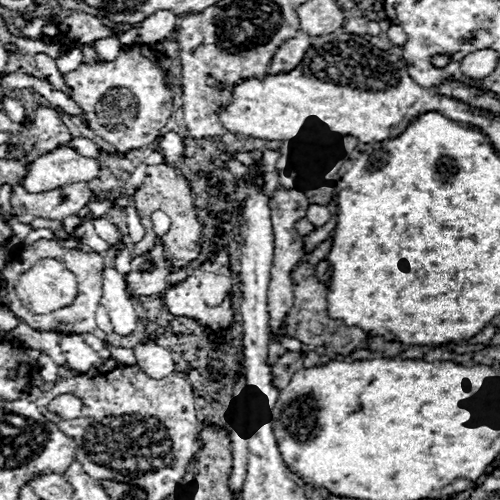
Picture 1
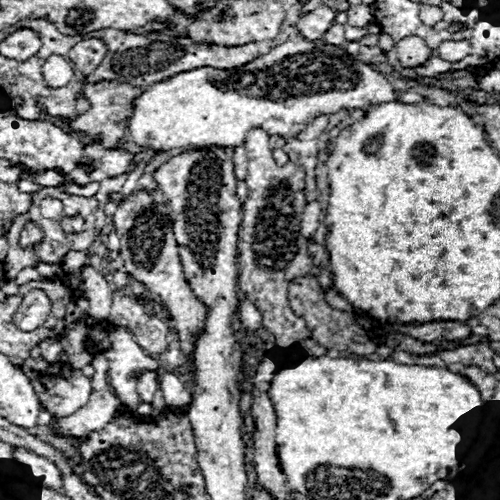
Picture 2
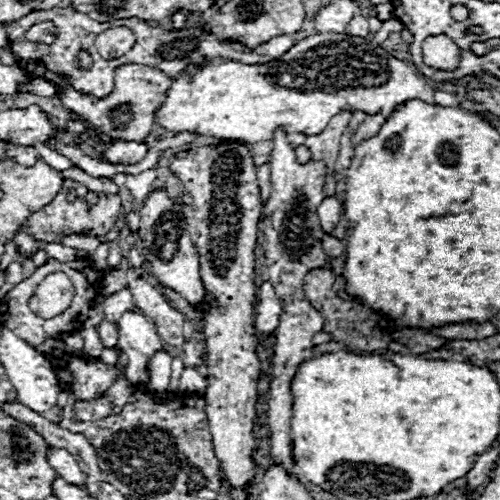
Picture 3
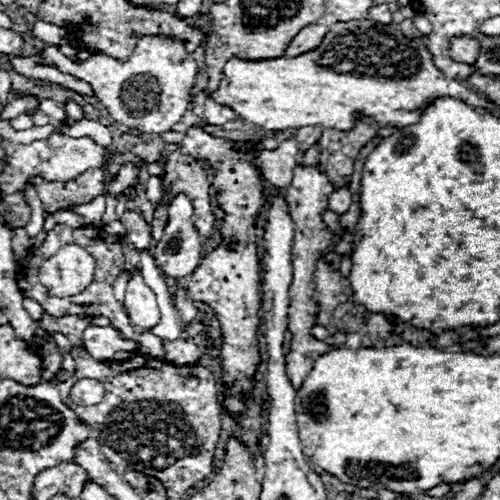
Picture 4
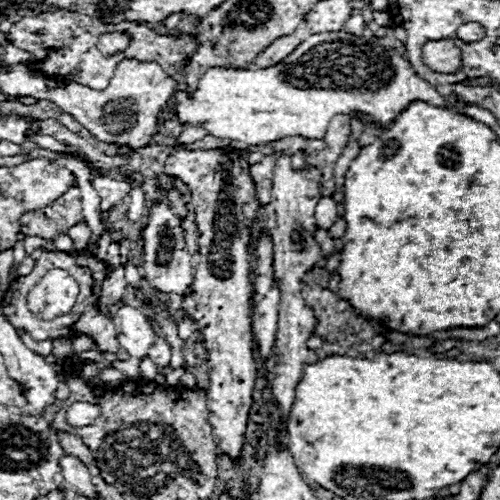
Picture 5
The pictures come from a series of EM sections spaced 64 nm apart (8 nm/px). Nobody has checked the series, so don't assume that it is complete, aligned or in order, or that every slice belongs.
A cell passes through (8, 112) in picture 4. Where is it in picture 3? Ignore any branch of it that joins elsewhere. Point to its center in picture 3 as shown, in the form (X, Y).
(21, 127)

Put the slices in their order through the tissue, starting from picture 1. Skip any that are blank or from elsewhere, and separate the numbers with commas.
1, 4, 5, 3, 2

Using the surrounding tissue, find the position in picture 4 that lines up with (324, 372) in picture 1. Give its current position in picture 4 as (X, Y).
(345, 359)

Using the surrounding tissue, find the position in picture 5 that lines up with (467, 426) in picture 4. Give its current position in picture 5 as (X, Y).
(460, 432)

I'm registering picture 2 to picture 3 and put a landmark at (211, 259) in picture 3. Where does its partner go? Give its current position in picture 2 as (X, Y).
(191, 268)

